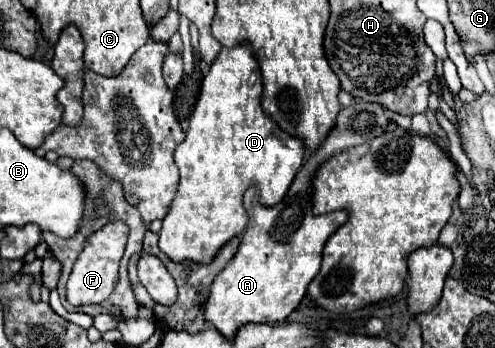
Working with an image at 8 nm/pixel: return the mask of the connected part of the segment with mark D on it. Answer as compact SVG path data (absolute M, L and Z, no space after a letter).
M238 45L232 49L222 47L216 61L210 65L210 71L202 80L202 90L198 103L190 117L190 127L186 131L184 143L176 147L174 161L180 169L180 183L176 197L170 205L168 215L162 221L160 231L160 251L172 261L194 261L210 263L216 257L216 251L224 247L230 239L238 237L248 223L246 209L242 205L244 191L250 185L258 187L262 205L276 205L284 199L292 179L304 163L304 143L296 137L284 133L260 107L262 97L262 75L258 61L248 45Z

